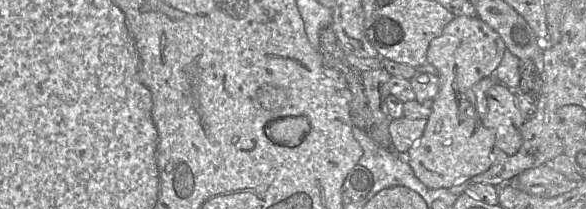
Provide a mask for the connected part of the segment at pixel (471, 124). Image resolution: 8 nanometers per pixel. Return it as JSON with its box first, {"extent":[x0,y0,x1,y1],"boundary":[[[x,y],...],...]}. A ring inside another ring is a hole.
{"extent":[405,16,506,189],"boundary":[[[455,16],[445,26],[442,34],[431,40],[427,50],[427,62],[433,65],[438,72],[439,92],[432,100],[432,111],[427,119],[422,137],[405,155],[416,177],[427,188],[449,189],[484,173],[492,165],[491,151],[494,146],[495,133],[483,125],[482,119],[477,113],[473,86],[481,79],[493,74],[506,49],[501,36],[478,16]]]}

